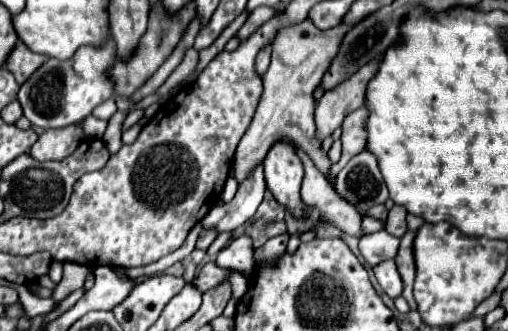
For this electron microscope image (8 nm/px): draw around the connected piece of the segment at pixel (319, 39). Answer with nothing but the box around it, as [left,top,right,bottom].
[232,19,350,183]

